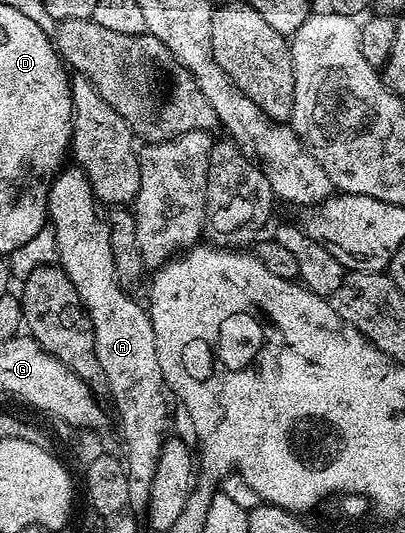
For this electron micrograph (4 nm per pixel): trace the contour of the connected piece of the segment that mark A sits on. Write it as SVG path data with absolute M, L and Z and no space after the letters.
M66 165L50 182L47 218L55 232L57 262L71 284L75 284L75 292L79 292L79 300L89 314L95 336L95 356L99 356L104 385L109 386L117 405L121 438L125 441L123 461L129 471L128 509L144 511L149 505L155 468L167 437L165 429L169 426L170 399L159 368L159 352L155 352L155 328L148 309L142 303L140 306L115 276L109 223L102 203L97 201L80 166Z

